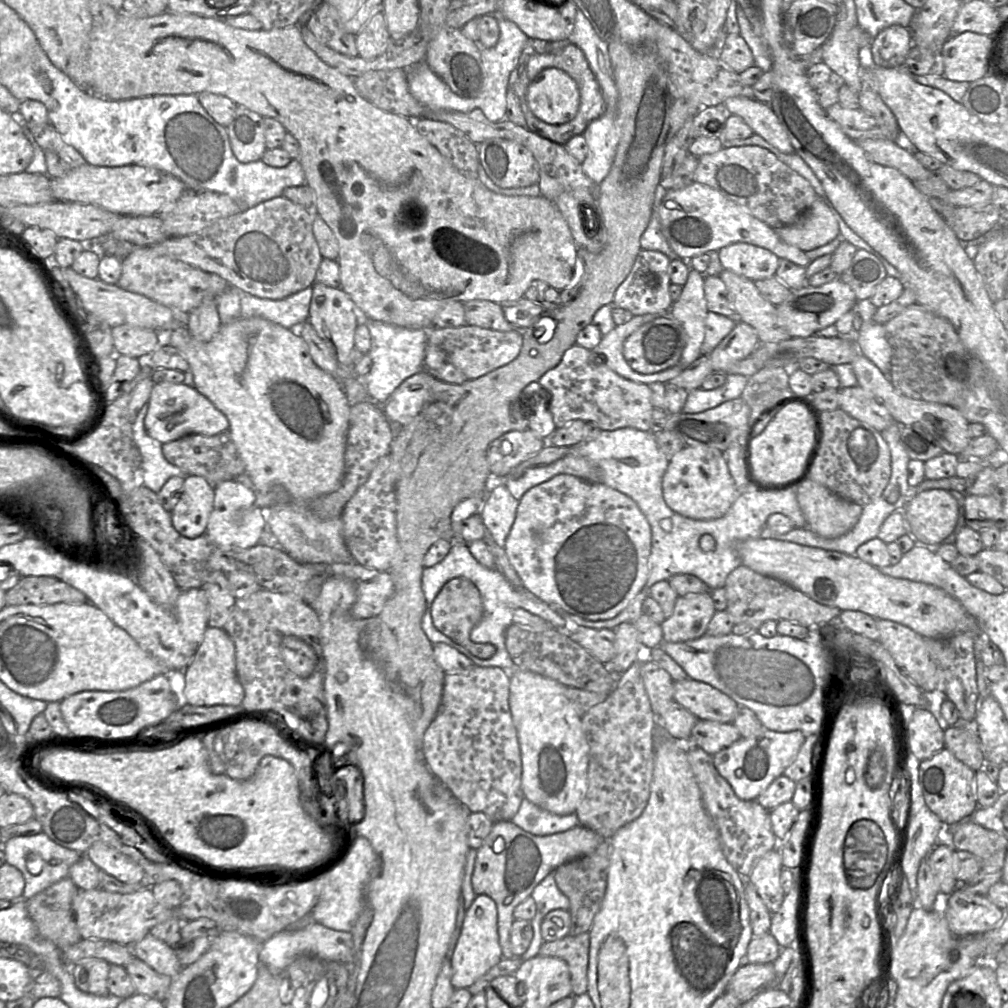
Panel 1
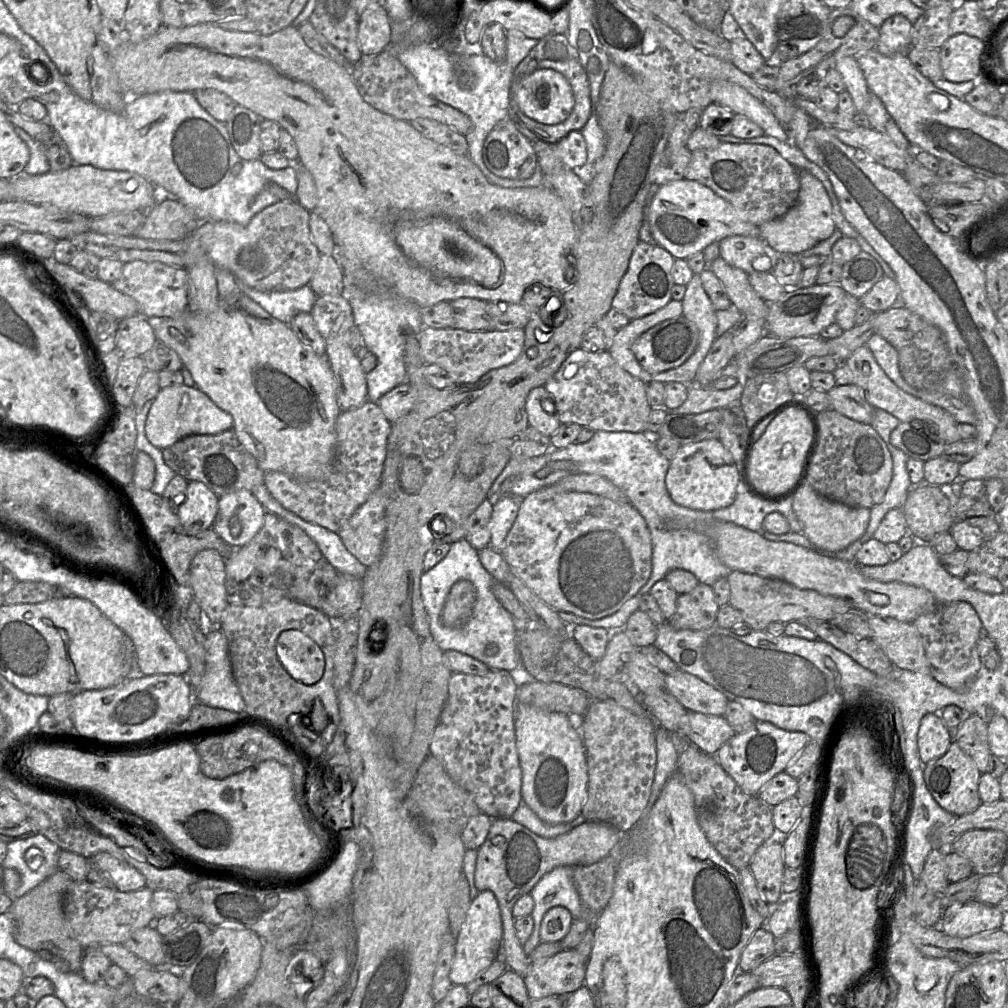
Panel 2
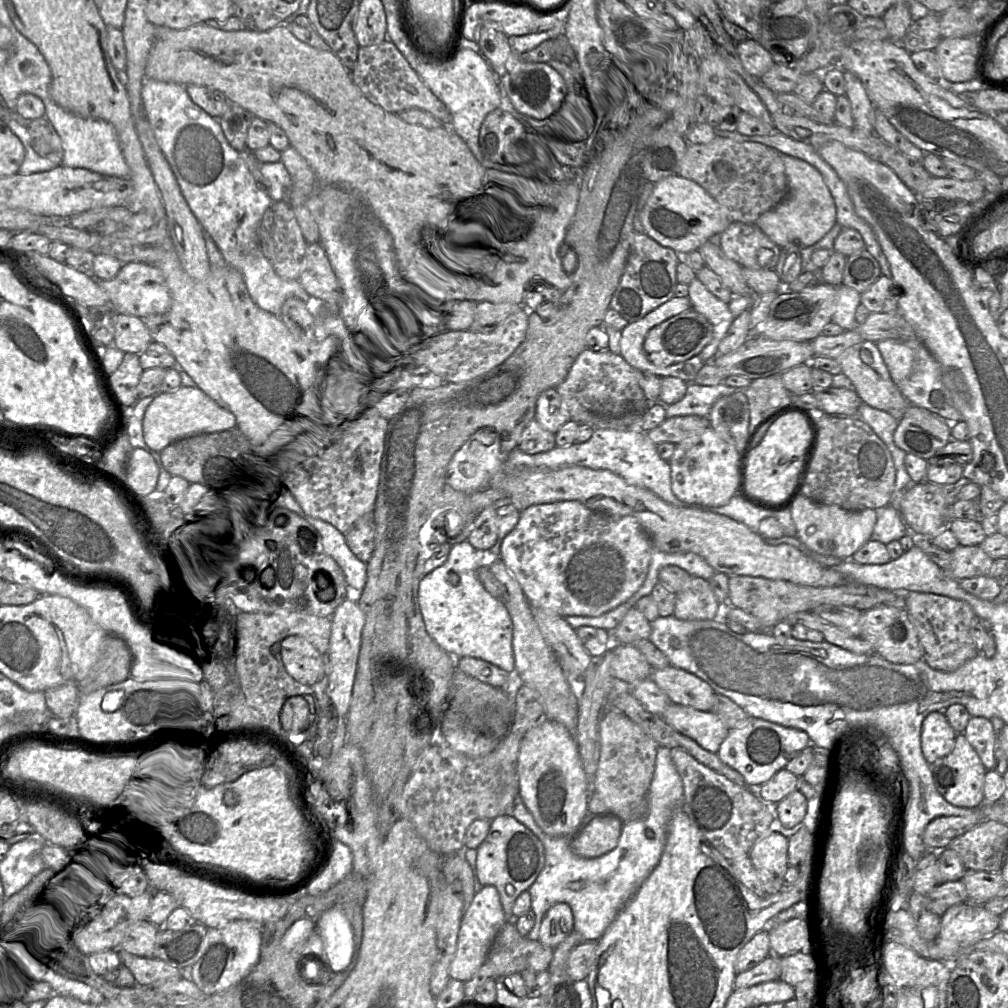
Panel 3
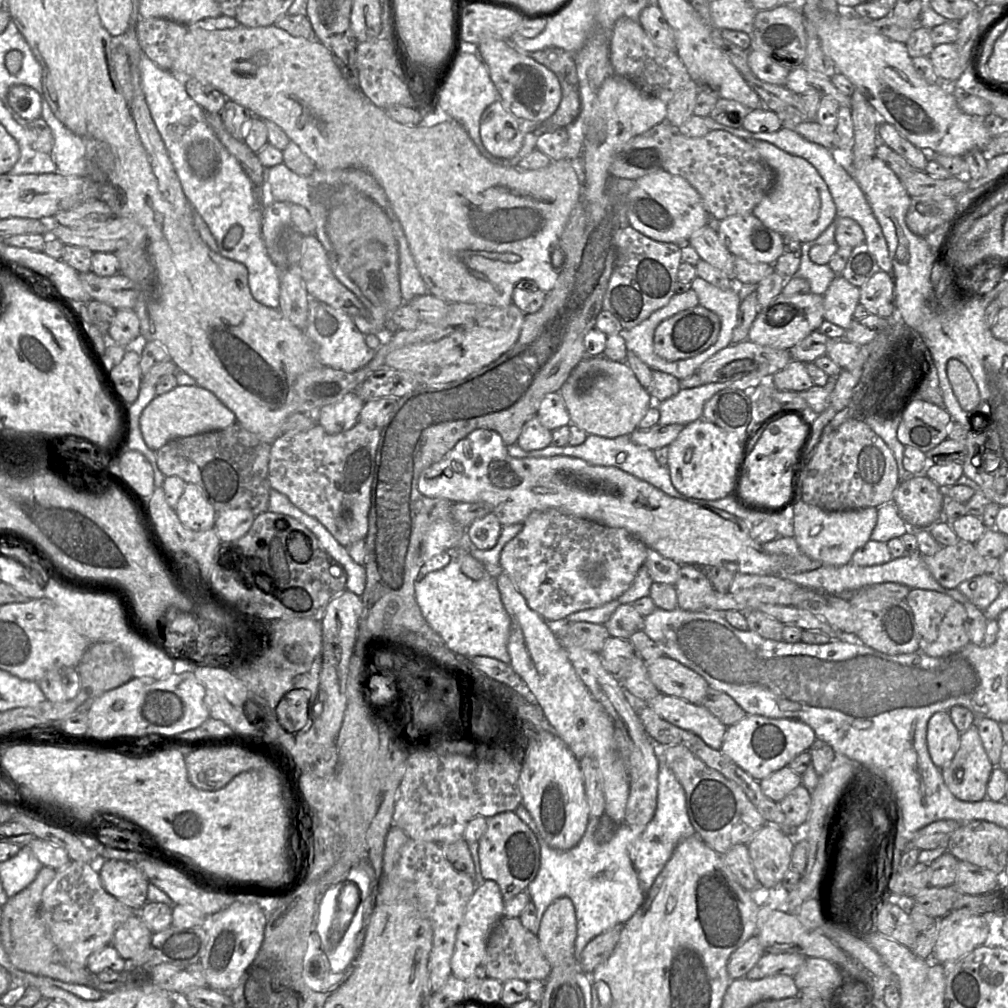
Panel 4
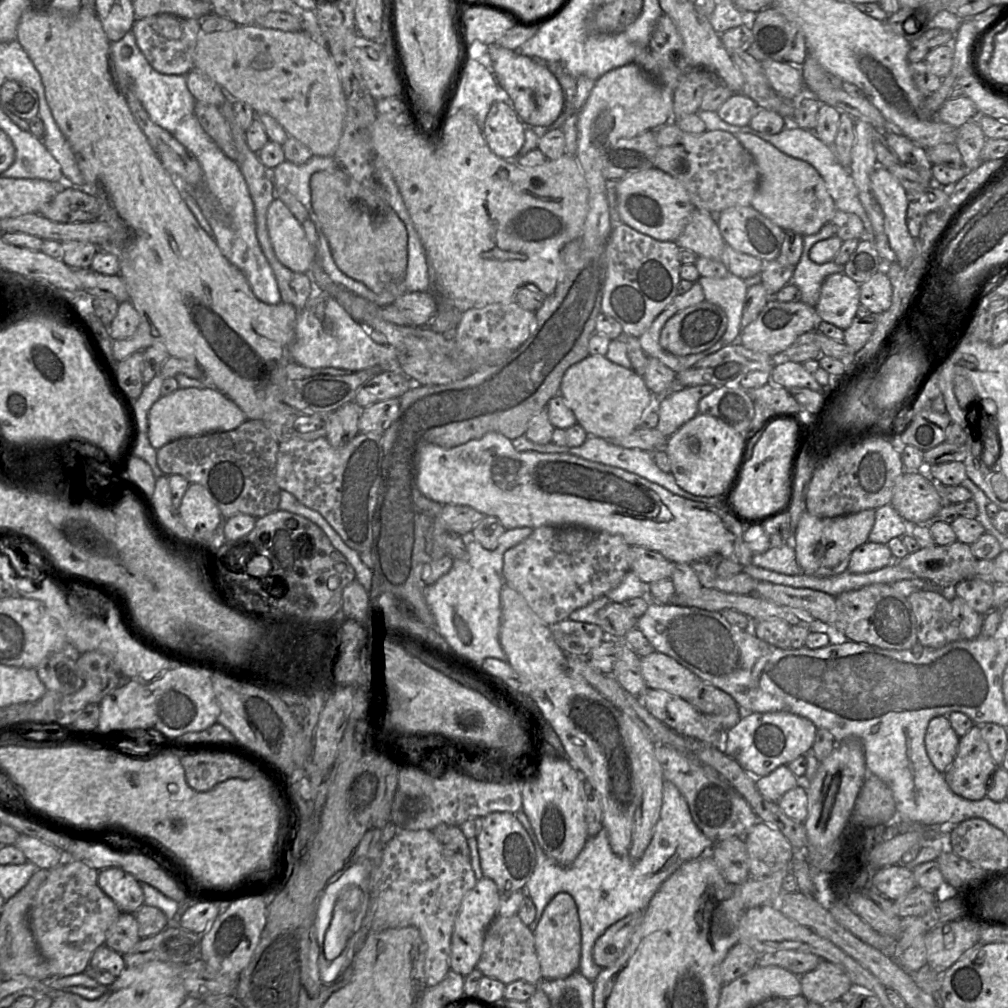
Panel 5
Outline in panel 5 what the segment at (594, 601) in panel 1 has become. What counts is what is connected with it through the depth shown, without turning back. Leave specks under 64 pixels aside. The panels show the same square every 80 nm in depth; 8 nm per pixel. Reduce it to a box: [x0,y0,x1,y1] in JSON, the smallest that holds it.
[503,526,630,626]

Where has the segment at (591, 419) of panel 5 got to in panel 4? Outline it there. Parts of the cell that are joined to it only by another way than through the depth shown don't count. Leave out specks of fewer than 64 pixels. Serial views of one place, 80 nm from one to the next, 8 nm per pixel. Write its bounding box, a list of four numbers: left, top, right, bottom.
[559,355,654,438]

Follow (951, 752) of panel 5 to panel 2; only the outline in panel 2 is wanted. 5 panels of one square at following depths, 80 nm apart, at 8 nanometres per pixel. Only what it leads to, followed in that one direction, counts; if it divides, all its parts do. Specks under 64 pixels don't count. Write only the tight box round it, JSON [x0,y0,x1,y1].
[917,713,953,764]

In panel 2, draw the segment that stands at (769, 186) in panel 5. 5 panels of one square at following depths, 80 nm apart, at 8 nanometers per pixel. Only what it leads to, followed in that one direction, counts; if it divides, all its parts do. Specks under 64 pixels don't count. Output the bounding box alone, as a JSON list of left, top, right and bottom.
[759,170,836,254]

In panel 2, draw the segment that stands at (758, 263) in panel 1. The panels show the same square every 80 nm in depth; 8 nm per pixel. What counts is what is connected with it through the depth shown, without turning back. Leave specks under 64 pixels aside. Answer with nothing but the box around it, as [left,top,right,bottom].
[719,235,779,275]

